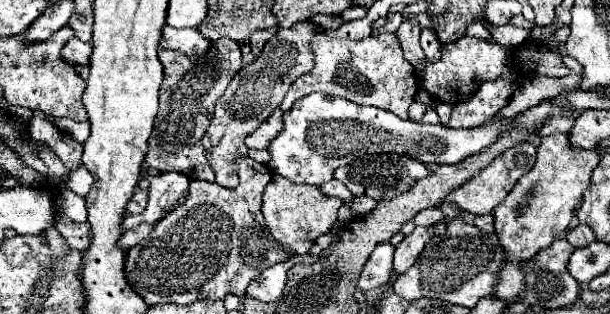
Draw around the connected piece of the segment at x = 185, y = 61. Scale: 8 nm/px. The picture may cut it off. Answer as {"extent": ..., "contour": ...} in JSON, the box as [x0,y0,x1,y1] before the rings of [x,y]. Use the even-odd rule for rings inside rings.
{"extent":[147,38,241,182],"contour":[[[219,38],[213,48],[201,56],[185,56],[173,50],[159,50],[159,62],[163,64],[163,84],[159,98],[159,114],[149,138],[147,166],[159,172],[181,172],[189,178],[215,182],[215,172],[205,156],[201,138],[213,118],[215,102],[225,92],[227,84],[241,70],[241,50],[231,38]]]}

